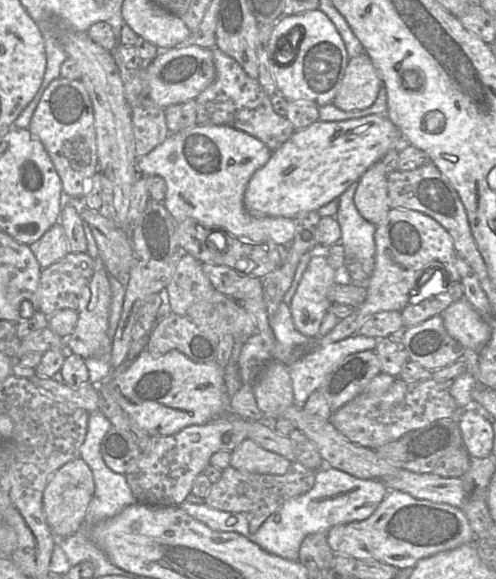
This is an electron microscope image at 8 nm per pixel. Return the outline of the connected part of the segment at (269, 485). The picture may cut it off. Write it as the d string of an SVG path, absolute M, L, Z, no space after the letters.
M293 463L283 475L241 472L230 466L221 472L221 478L211 485L203 499L204 504L217 510L244 514L251 533L255 533L287 500L307 493L315 483L315 472L300 463Z

